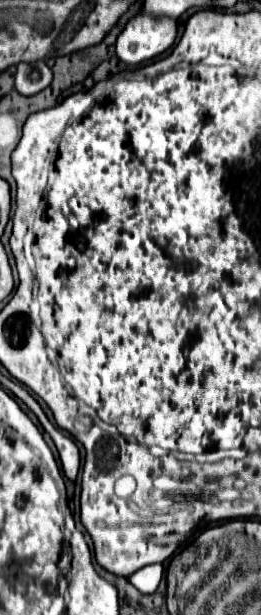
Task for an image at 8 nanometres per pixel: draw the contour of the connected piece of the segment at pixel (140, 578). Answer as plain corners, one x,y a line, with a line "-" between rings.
162,564
149,565
141,570
137,570
129,582
143,594
153,594
156,592
163,574

